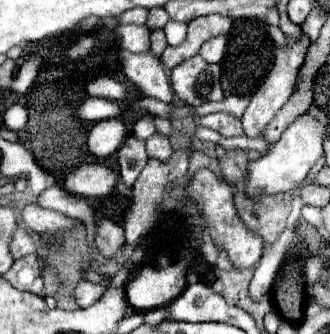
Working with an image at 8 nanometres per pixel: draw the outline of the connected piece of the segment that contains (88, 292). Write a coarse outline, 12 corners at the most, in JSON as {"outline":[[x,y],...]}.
{"outline":[[112,276],[82,282],[74,290],[80,308],[92,306],[108,290]]}

